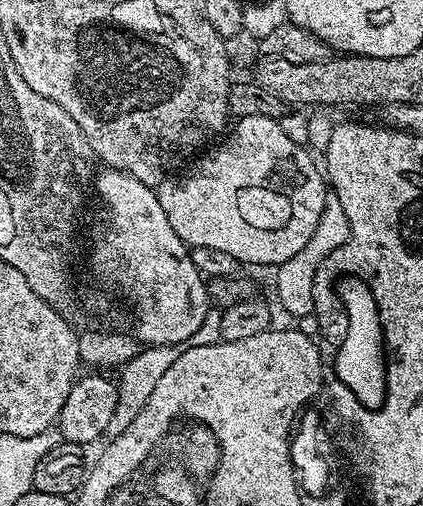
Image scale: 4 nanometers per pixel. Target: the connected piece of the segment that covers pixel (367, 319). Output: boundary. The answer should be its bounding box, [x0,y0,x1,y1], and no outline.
[334,275,388,410]

